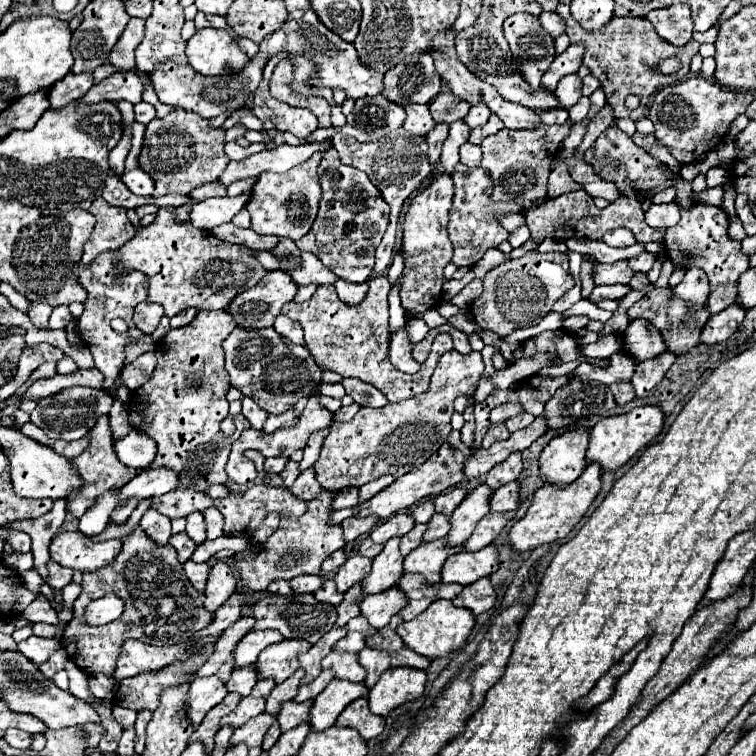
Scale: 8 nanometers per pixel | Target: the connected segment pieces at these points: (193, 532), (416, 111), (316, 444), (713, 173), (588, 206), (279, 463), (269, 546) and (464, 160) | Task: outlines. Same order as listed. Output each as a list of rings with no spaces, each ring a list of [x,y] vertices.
[[[195,512],[195,514],[189,514],[187,516],[185,534],[189,538],[193,538],[197,544],[205,542],[205,520],[203,520],[203,514],[201,512]]]
[[[407,106],[405,108],[407,112],[407,120],[403,124],[403,128],[415,136],[427,136],[429,130],[433,130],[435,122],[429,114],[429,108],[427,106]]]
[[[329,428],[311,434],[311,438],[309,438],[309,442],[307,442],[305,450],[303,450],[305,456],[303,456],[303,460],[299,462],[299,470],[301,470],[301,472],[305,472],[307,468],[311,468],[311,466],[317,462],[317,458],[319,458],[319,450],[321,450],[321,442],[323,442],[323,438],[325,438],[327,432],[329,432]]]
[[[717,166],[717,168],[711,168],[707,174],[707,188],[713,188],[713,186],[721,186],[727,182],[727,170],[723,166]]]
[[[585,190],[561,194],[557,198],[549,198],[543,206],[529,210],[525,214],[525,218],[527,218],[527,228],[531,230],[531,240],[535,240],[535,242],[543,242],[545,238],[553,238],[553,240],[569,240],[569,238],[601,240],[605,232],[609,232],[617,226],[625,226],[631,230],[637,242],[641,243],[657,242],[657,244],[661,244],[663,236],[665,236],[665,230],[653,230],[645,224],[641,200],[621,196],[619,200],[611,202],[605,210],[599,210],[593,204],[593,198]]]
[[[267,458],[265,460],[265,470],[269,472],[269,474],[279,474],[285,466],[287,466],[287,462],[289,462],[289,458]]]
[[[323,490],[317,498],[307,502],[309,508],[303,516],[293,518],[293,520],[283,518],[281,526],[269,536],[265,548],[257,554],[257,558],[253,562],[245,562],[245,560],[235,558],[235,566],[239,568],[241,584],[247,586],[249,590],[261,592],[261,590],[267,590],[269,582],[273,582],[277,578],[289,578],[291,580],[303,572],[305,574],[319,574],[321,562],[329,554],[333,554],[335,550],[345,546],[341,526],[329,526],[327,524],[329,514],[331,514],[331,510],[329,510],[331,500],[333,500],[333,492]]]
[[[465,142],[465,144],[461,146],[459,154],[461,154],[461,164],[465,164],[465,166],[475,168],[475,166],[479,166],[479,162],[481,162],[481,148],[475,146],[475,144],[471,144],[471,142]]]

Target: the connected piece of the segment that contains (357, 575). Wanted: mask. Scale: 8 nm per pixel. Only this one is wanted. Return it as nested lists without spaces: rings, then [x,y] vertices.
[[[355,554],[351,558],[347,558],[347,562],[335,572],[335,584],[339,592],[347,592],[355,582],[361,582],[371,570],[371,560]]]

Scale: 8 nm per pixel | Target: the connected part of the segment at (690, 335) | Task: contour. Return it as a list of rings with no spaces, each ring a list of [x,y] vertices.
[[[655,288],[651,290],[651,294],[643,296],[641,300],[637,300],[629,310],[627,310],[627,316],[629,320],[633,318],[647,318],[651,320],[663,334],[665,342],[667,342],[667,348],[673,352],[673,354],[685,354],[689,352],[693,346],[699,344],[699,334],[701,334],[701,326],[705,326],[707,318],[711,316],[707,312],[705,306],[687,306],[683,304],[681,300],[673,300],[669,288]]]

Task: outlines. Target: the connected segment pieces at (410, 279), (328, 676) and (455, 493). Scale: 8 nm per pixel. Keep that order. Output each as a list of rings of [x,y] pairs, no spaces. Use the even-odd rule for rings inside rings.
[[[441,174],[433,180],[425,190],[421,190],[413,200],[405,214],[403,224],[403,244],[401,254],[405,258],[405,268],[401,274],[401,304],[405,310],[427,310],[435,306],[437,300],[443,300],[443,268],[451,262],[453,246],[447,236],[449,208],[453,198],[453,182],[451,176]]]
[[[323,670],[313,682],[309,682],[309,684],[303,684],[301,688],[299,688],[299,692],[297,692],[297,696],[293,698],[295,702],[305,702],[305,700],[313,700],[319,692],[323,692],[323,688],[329,684],[333,680],[333,674],[329,672],[329,670]]]
[[[453,488],[451,492],[445,492],[445,494],[439,494],[433,498],[435,502],[435,512],[441,512],[441,514],[451,514],[459,504],[461,500],[467,496],[467,490],[463,488]]]

